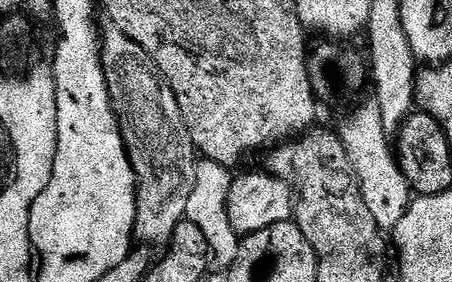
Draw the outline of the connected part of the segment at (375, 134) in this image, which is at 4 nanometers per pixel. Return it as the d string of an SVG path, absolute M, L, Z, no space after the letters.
M374 102L360 104L338 127L338 135L346 150L346 158L350 158L350 166L354 170L356 180L362 190L362 202L370 210L374 222L382 230L391 230L402 222L408 205L414 199L414 193L408 187L400 165L396 163L393 145L382 126L382 112Z

